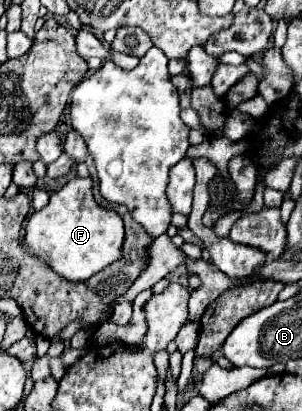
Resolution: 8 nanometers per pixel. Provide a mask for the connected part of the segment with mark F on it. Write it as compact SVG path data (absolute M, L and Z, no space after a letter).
M75 177L63 189L51 195L47 207L29 217L23 243L35 257L65 279L87 281L121 257L123 237L125 231L121 217L111 209L103 209L95 201L91 179Z

